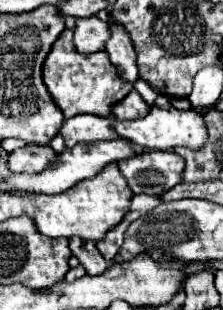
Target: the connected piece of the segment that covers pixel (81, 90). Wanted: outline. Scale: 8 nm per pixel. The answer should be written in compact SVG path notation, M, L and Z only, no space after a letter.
M64 30L60 38L54 42L46 62L44 62L44 84L48 86L52 98L64 112L64 118L72 118L78 114L94 114L94 116L110 116L112 106L124 100L132 86L122 78L118 68L110 62L106 52L96 54L80 54L72 42L72 30Z

